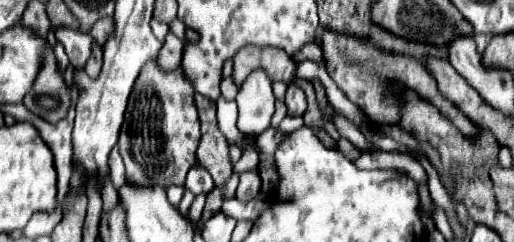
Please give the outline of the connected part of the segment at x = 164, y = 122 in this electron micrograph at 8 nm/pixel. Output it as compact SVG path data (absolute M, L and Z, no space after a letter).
M149 59L135 81L135 87L129 97L129 105L125 111L125 121L119 135L119 151L127 167L127 181L157 181L161 187L169 185L183 185L187 171L197 163L195 151L201 139L201 123L199 113L195 107L195 89L193 83L187 79L185 71L177 67L175 71L163 71L155 59Z

